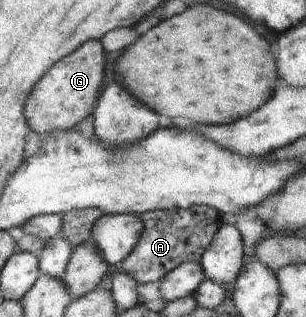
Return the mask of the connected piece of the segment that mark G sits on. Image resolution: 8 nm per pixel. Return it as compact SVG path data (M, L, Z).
M87 40L79 50L59 60L35 86L35 92L25 100L25 120L29 130L39 134L50 134L71 130L96 107L103 75L105 74L105 54L99 40Z

